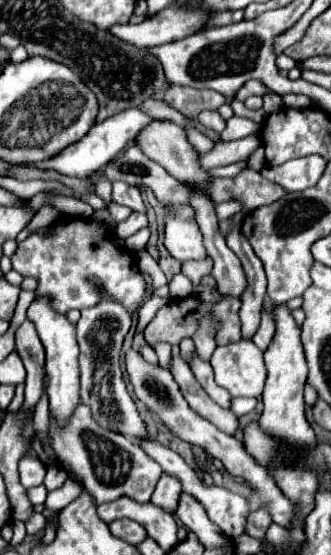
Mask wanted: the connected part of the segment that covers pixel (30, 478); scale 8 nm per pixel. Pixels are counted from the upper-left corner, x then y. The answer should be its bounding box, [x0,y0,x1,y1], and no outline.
[18,457,46,489]

